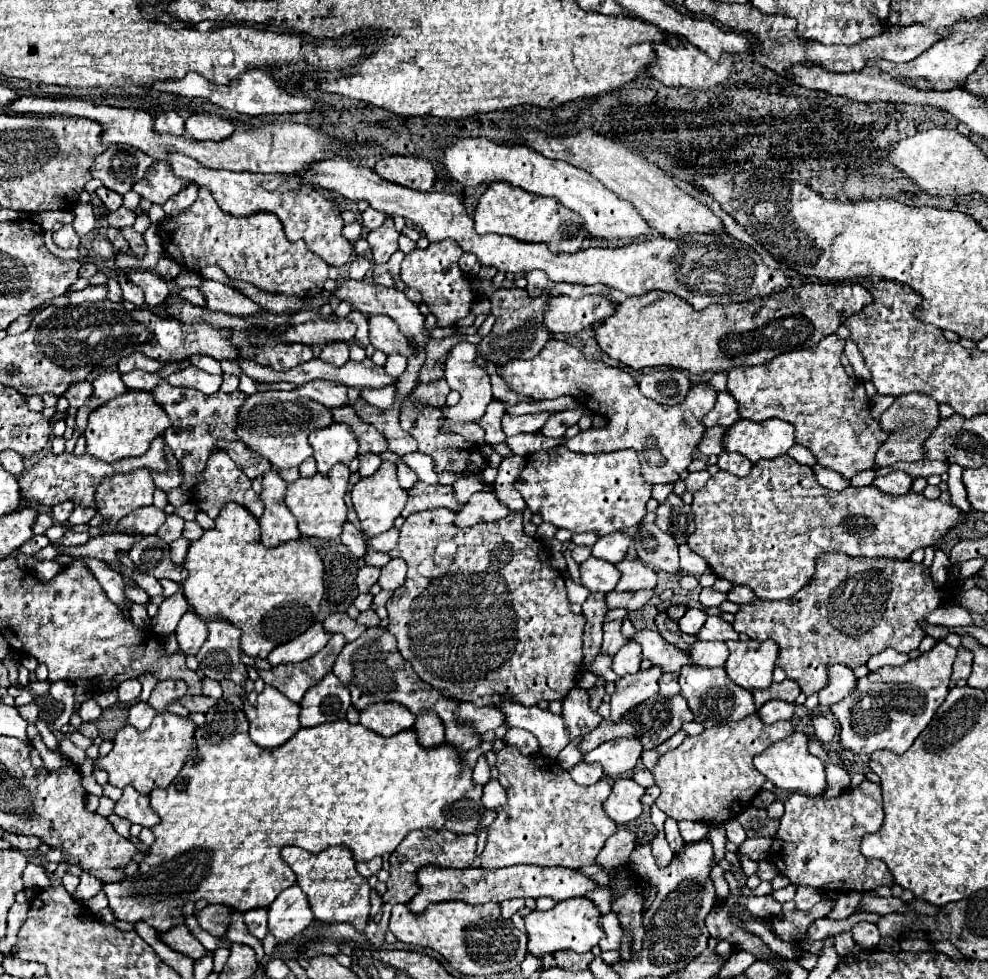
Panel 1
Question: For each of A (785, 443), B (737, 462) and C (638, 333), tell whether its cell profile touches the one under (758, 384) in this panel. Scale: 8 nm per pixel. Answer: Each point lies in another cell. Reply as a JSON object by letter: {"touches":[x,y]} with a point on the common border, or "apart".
{"A":{"touches":[777,418]},"B":"apart","C":{"touches":[781,353]}}

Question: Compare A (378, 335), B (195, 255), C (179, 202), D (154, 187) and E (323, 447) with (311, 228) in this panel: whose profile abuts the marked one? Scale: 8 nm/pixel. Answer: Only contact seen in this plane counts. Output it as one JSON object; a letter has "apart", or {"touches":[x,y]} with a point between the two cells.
{"A":"apart","B":{"touches":[270,213]},"C":{"touches":[194,183]},"D":{"touches":[174,174]},"E":"apart"}

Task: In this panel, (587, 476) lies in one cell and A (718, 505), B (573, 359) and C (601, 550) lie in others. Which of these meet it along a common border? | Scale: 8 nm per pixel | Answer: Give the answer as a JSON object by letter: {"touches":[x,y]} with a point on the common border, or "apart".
{"A":"apart","B":{"touches":[612,452]},"C":{"touches":[609,533]}}

